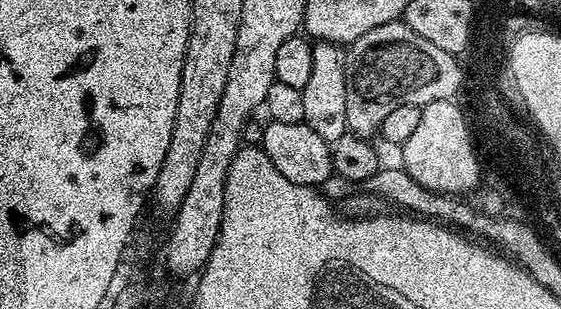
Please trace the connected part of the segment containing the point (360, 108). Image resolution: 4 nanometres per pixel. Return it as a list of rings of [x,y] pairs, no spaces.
[[[404,20],[383,23],[383,27],[367,31],[367,35],[347,49],[348,132],[366,139],[372,138],[380,130],[383,119],[387,119],[387,114],[395,111],[395,107],[403,107],[403,103],[423,106],[448,101],[458,90],[458,80],[457,64],[435,48],[435,43],[411,31]]]

